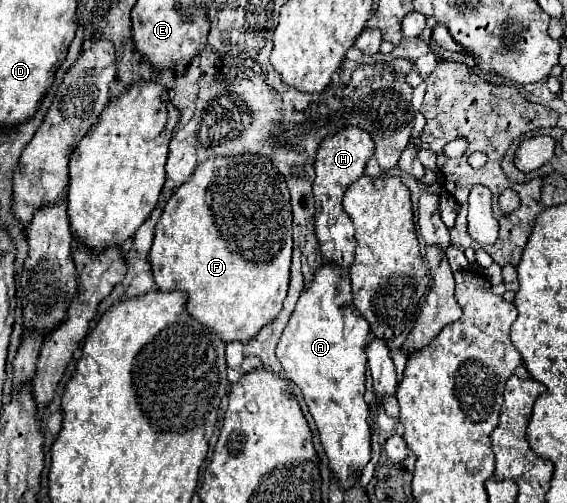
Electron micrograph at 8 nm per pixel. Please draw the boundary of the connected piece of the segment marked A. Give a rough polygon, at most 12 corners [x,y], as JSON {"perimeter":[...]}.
{"perimeter":[[314,271],[276,357],[340,487],[370,461],[368,321]]}

